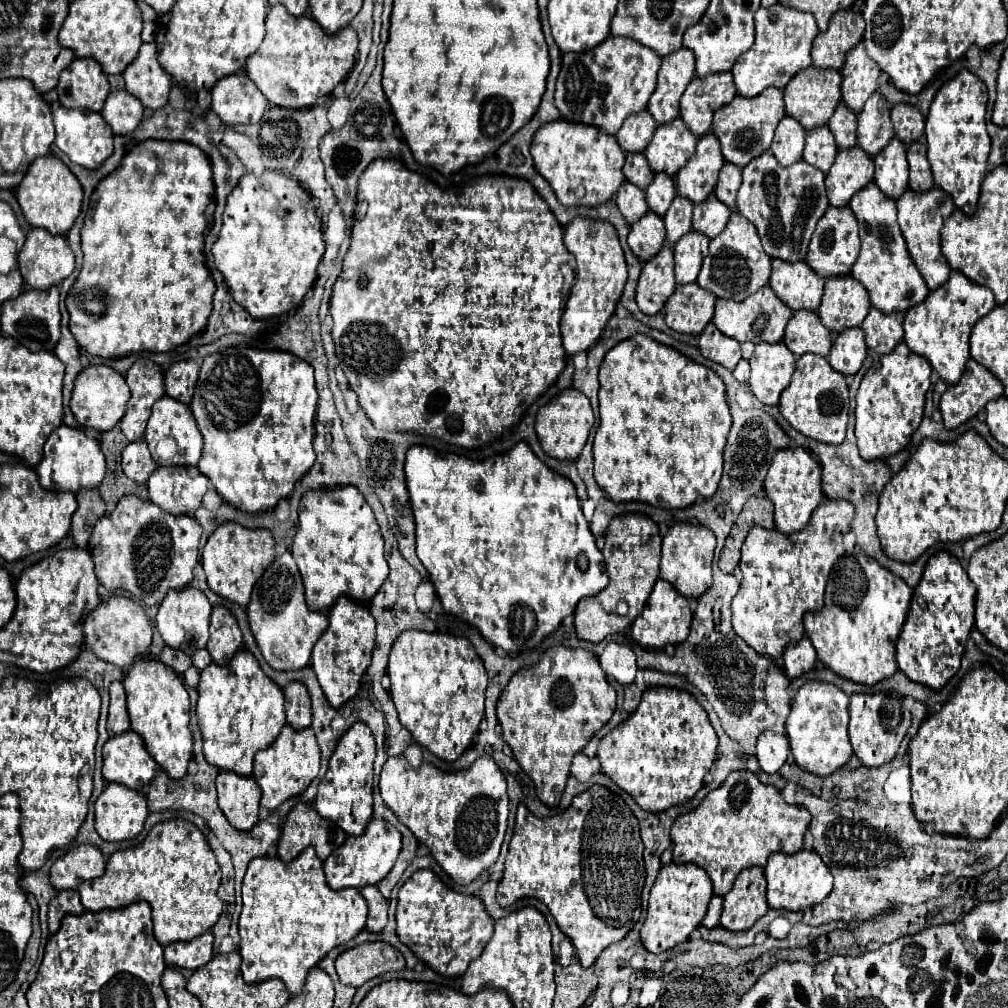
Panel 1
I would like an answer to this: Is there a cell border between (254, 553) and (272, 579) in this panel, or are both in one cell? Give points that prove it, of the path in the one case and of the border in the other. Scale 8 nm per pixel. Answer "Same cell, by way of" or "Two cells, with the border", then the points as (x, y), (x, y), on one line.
Two cells, with the border (247, 607), (254, 585), (279, 553)

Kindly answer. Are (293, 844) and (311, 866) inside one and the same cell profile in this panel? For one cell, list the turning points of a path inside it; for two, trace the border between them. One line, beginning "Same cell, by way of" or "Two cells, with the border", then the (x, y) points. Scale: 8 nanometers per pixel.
Two cells, with the border (277, 858), (280, 858), (284, 863), (289, 863), (298, 857), (306, 847), (312, 846), (323, 862)

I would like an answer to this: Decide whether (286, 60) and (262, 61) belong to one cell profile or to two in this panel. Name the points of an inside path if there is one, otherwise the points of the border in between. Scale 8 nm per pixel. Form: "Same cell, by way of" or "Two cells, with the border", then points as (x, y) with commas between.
Same cell, by way of (274, 60)

